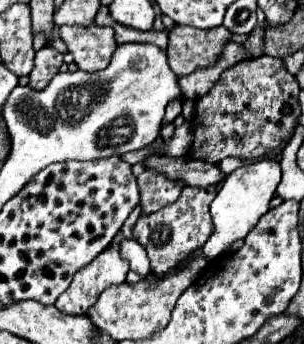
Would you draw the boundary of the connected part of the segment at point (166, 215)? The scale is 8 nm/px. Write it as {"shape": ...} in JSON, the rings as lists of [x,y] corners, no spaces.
{"shape":[[[185,186],[181,190],[181,196],[173,204],[167,204],[153,214],[139,216],[137,224],[133,226],[133,236],[147,250],[153,272],[167,272],[175,268],[175,264],[179,264],[195,248],[201,248],[209,240],[209,236],[213,234],[209,204],[213,202],[215,194],[217,186],[205,186],[205,188]]]}

